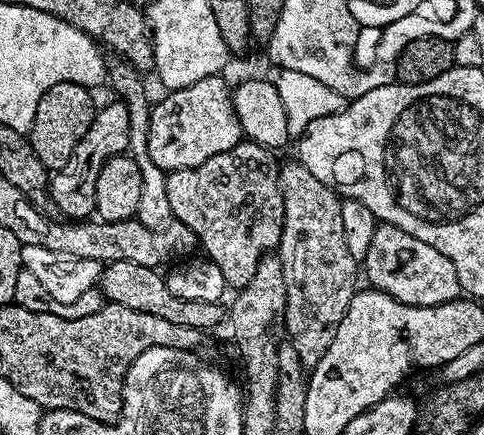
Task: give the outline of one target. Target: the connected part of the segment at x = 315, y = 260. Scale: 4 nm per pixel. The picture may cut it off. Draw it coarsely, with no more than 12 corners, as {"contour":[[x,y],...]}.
{"contour":[[280,164],[286,340],[310,371],[357,291],[343,201]]}

